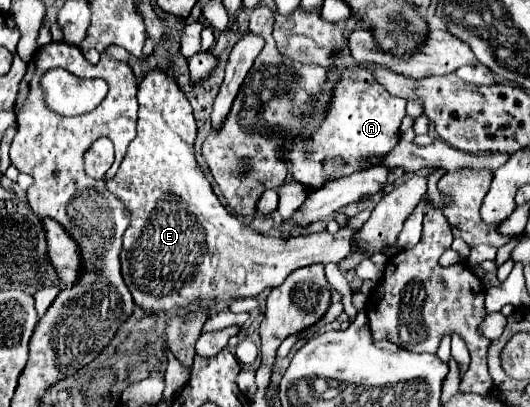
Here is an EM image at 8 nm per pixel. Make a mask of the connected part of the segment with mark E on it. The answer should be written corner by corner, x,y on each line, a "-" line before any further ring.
157,66
151,70
143,68
143,80
139,84
139,120
137,138
129,144
127,156
119,166
119,172
109,180
109,190
125,202
131,212
129,228
123,234
121,250
121,270
123,280
133,296
133,302
143,310
177,310
187,308
195,298
207,300
229,300
229,298
249,298
257,296
265,288
275,288
297,268
311,264
339,264
343,258
359,252
361,246
355,242
357,230
349,224
341,226
337,234
313,232
293,236
285,242
275,236
257,234
249,230
239,218
229,214
219,198
213,194
211,184
195,162
195,136
197,126
189,106
189,100
179,90
177,82
169,74
161,72

